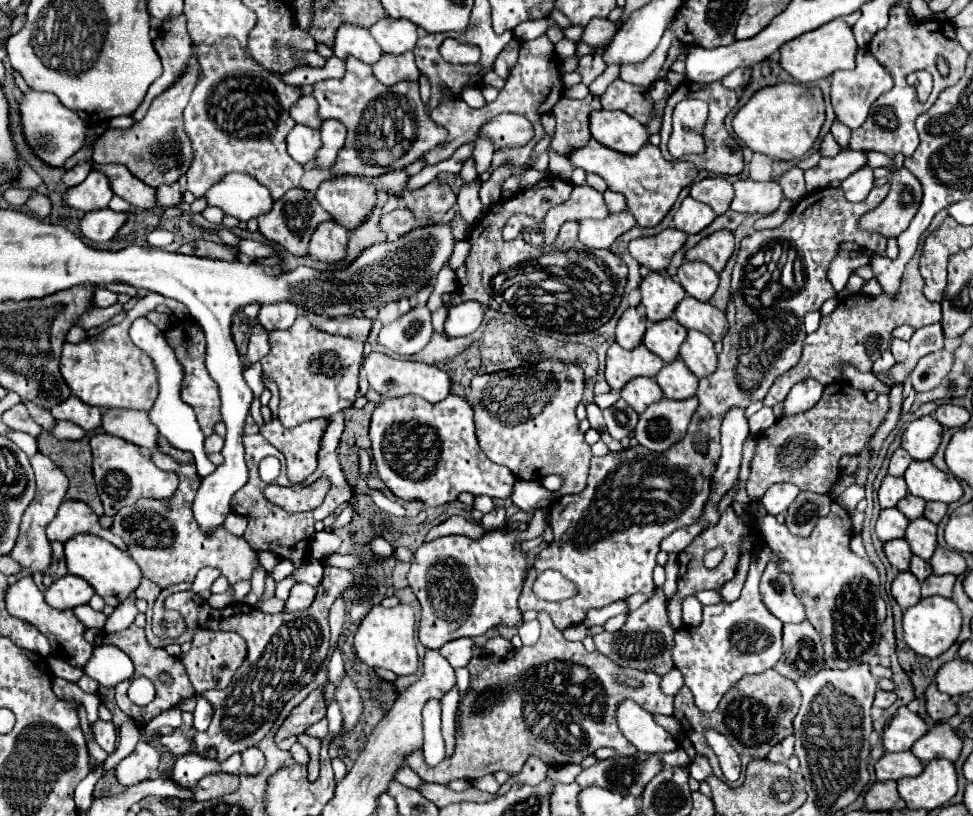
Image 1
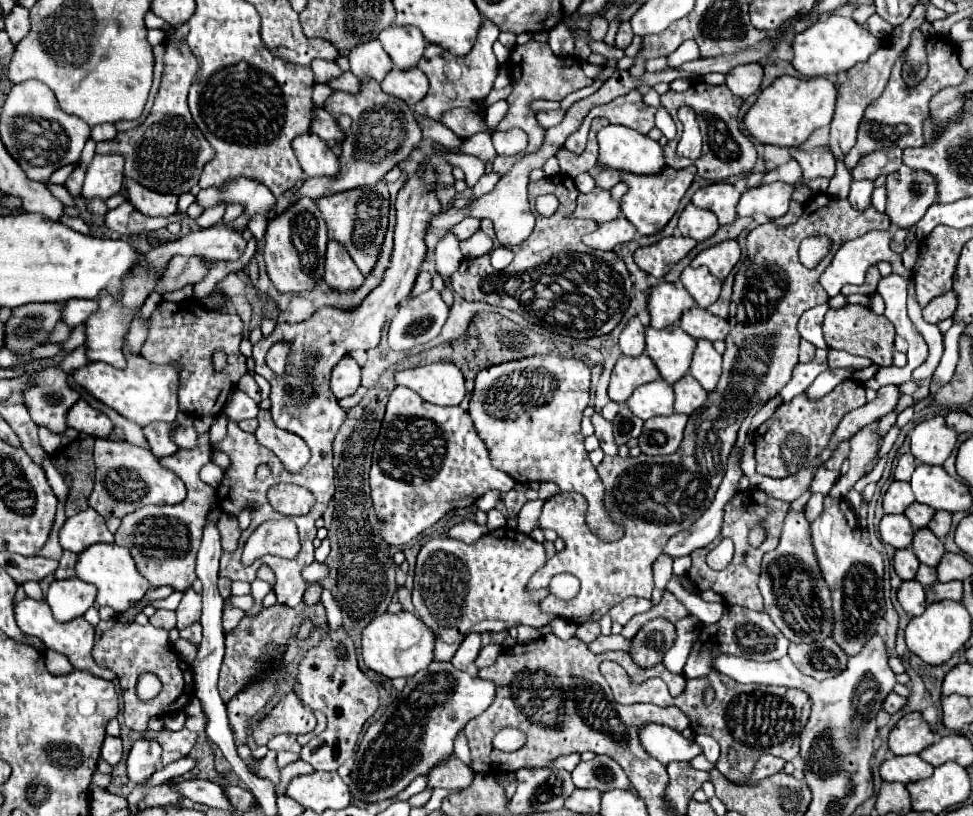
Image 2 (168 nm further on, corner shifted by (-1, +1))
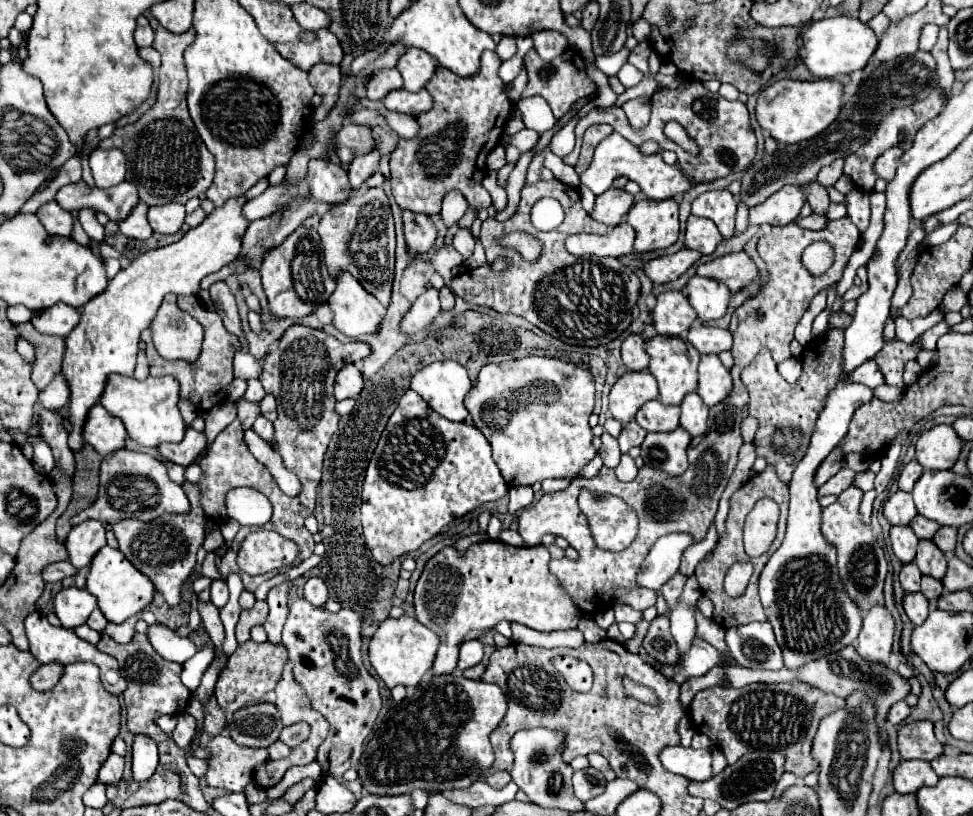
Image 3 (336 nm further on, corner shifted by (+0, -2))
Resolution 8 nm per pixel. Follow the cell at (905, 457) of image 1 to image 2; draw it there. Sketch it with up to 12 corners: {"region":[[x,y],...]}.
{"region":[[911,453],[899,457],[893,475],[897,481],[909,481],[915,469]]}

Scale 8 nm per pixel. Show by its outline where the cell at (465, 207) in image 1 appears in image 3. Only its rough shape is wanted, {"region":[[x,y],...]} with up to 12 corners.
{"region":[[468,228],[454,236],[454,248],[468,260],[472,256],[474,236]]}

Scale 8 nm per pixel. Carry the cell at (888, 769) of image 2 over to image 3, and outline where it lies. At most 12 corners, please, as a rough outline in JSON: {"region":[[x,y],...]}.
{"region":[[904,760],[894,770],[900,794],[936,786],[930,762]]}

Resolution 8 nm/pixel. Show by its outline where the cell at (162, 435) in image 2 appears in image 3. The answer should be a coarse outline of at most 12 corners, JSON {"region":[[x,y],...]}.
{"region":[[188,428],[180,444],[160,444],[160,454],[180,466],[206,450],[204,432]]}

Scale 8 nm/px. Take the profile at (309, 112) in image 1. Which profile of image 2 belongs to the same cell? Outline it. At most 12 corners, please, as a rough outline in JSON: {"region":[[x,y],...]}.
{"region":[[323,107],[311,109],[311,133],[341,141],[343,133]]}

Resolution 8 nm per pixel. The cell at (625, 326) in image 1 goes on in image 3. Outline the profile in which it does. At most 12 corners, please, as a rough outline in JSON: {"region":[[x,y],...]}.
{"region":[[630,334],[622,344],[622,362],[630,372],[648,368],[644,340]]}

